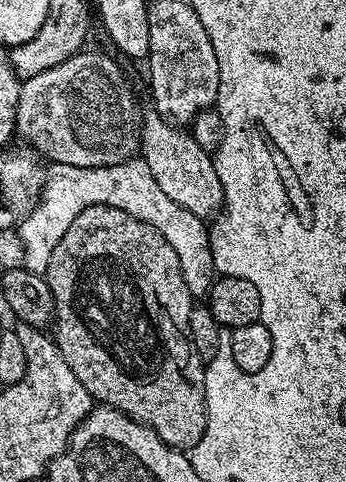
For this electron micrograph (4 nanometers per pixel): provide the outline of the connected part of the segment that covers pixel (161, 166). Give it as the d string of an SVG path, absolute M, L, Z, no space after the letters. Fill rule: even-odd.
M156 112L146 113L141 120L139 154L147 168L151 168L155 184L159 184L164 194L179 204L179 208L206 220L222 213L225 205L223 184L219 184L210 151L199 148L188 129L162 118Z

